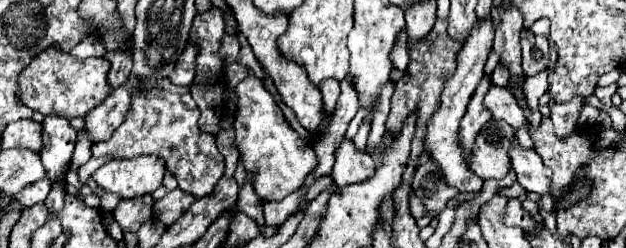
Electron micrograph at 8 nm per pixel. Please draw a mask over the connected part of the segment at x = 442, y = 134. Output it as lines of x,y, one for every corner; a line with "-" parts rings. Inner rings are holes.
488,17
486,21
480,21
472,29
466,45
458,53
458,67
456,67
456,73
446,81
446,87
442,91
442,105
428,121
426,149
432,153
432,159
438,163
438,171
444,175
444,179
460,191
480,191
482,189
482,179
478,179
478,175
474,175
462,159
462,151
458,147
456,135
458,135
460,119
466,113
466,105
468,105
474,89
478,87
480,79
484,77
484,63
486,63
488,53
492,51
492,39
494,39
494,29
492,29
492,19

